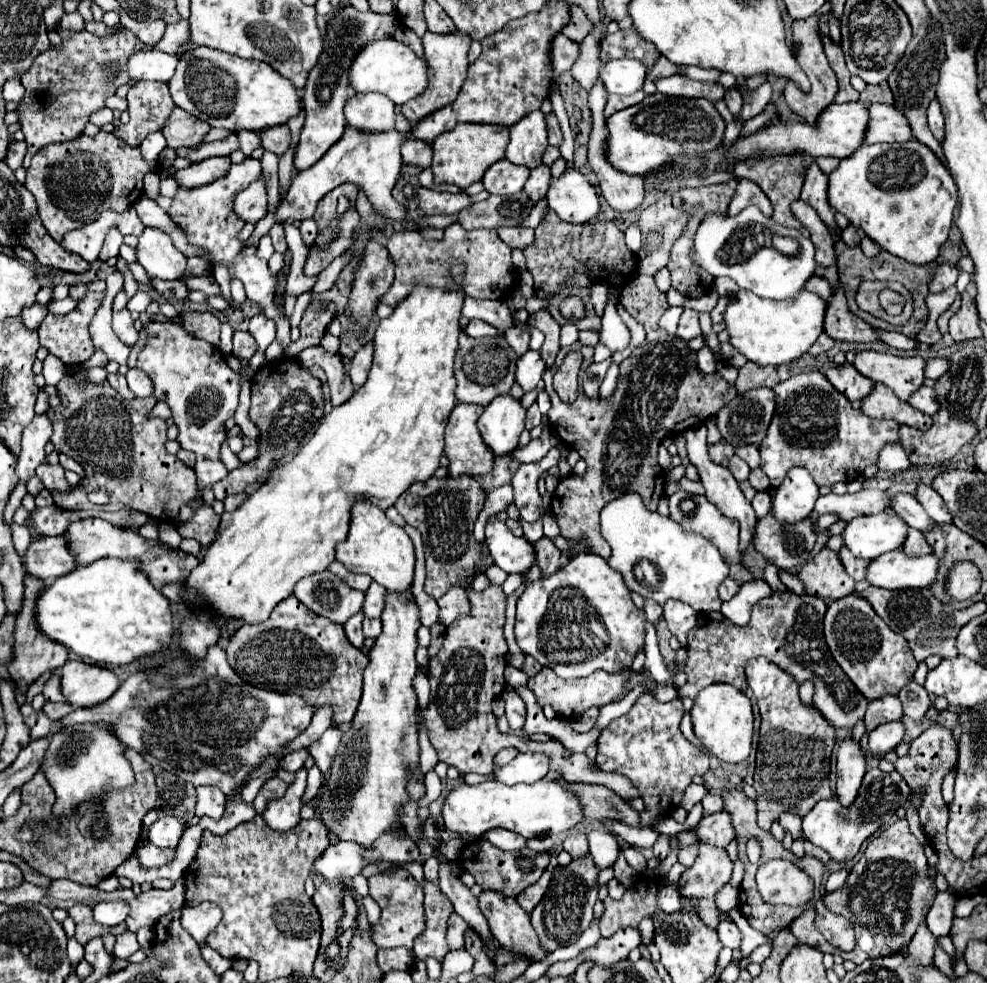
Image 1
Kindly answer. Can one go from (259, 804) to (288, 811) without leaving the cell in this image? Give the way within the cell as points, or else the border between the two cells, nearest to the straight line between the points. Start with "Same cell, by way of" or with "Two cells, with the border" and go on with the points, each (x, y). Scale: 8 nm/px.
Two cells, with the border (261, 814), (264, 812), (266, 805), (270, 801), (273, 801), (274, 799), (281, 799), (286, 794), (287, 788), (289, 786)

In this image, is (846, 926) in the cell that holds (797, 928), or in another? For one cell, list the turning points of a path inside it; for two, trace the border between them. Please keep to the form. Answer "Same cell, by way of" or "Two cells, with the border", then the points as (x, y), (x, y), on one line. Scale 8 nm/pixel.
Two cells, with the border (815, 919), (815, 926), (818, 928), (818, 931), (825, 937), (825, 940), (828, 941), (828, 943), (831, 943), (834, 947), (837, 947), (841, 952)

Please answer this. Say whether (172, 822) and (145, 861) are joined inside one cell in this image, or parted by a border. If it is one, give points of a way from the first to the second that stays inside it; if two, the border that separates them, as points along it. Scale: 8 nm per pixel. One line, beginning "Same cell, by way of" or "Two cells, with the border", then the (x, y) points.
Two cells, with the border (145, 839), (147, 839), (150, 843), (153, 843), (156, 847), (171, 847), (176, 849)

